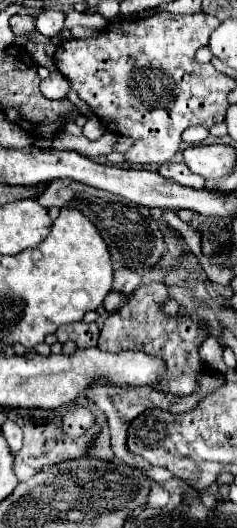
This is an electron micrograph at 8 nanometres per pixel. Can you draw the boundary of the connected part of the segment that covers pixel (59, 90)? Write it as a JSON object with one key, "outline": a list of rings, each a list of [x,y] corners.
{"outline":[[[57,70],[51,72],[51,74],[41,82],[41,92],[43,92],[43,96],[49,98],[49,100],[63,100],[63,98],[67,98],[69,90],[71,90],[71,84],[69,84],[67,78],[61,76]]]}

